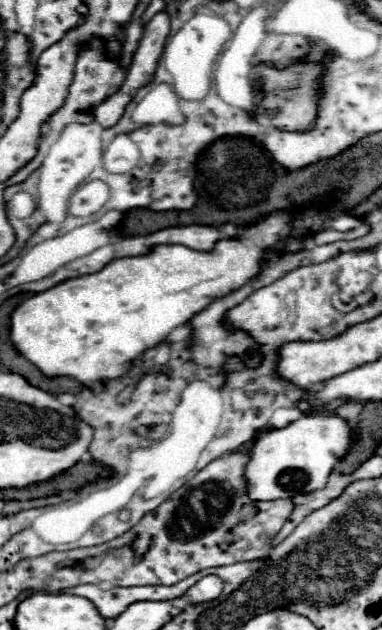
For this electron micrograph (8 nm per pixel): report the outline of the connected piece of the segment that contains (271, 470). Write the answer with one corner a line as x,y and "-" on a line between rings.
330,413
302,415
284,429
264,431
252,445
250,461
244,469
246,495
252,501
292,499
302,493
324,489
336,461
354,443
352,427

